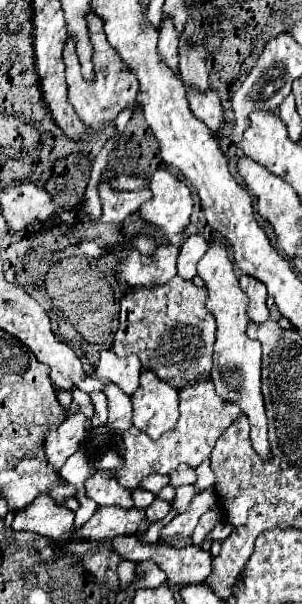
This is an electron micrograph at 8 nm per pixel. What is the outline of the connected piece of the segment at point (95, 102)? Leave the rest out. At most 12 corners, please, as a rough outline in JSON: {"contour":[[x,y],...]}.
{"contour":[[105,33],[91,35],[87,85],[69,39],[69,101],[93,131],[137,103],[139,83]]}

